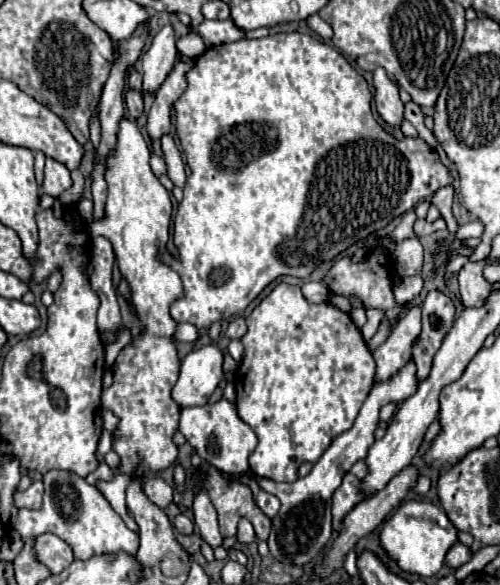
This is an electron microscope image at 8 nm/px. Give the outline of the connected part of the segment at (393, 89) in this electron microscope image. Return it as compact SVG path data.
M377 67L373 71L373 83L375 83L375 105L381 115L381 119L389 125L397 125L403 119L403 101L399 99L399 87L395 81L391 81L383 67Z

